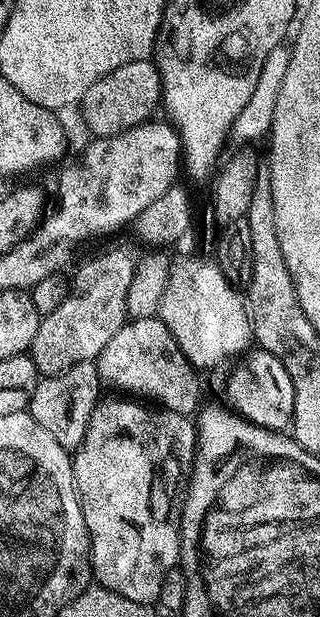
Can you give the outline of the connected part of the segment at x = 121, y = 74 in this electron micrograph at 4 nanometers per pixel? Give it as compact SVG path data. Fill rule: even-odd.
M147 58L143 61L131 61L127 65L119 65L119 69L107 73L107 77L103 77L95 85L91 85L91 89L84 92L79 100L81 115L85 118L86 125L89 126L90 136L98 139L115 137L127 129L135 129L139 125L150 122L156 116L153 114L156 113L157 107L159 111L163 103L161 98L161 82L162 75L156 62L152 58Z

